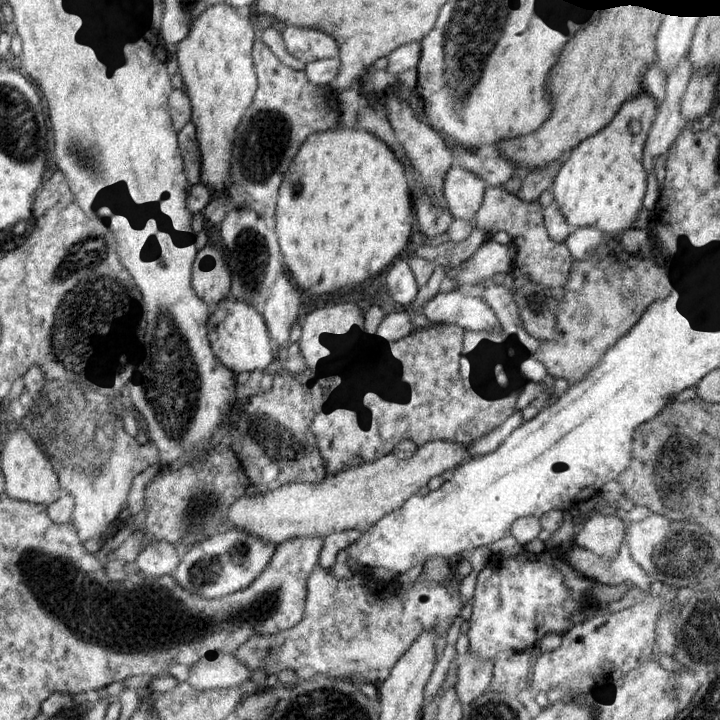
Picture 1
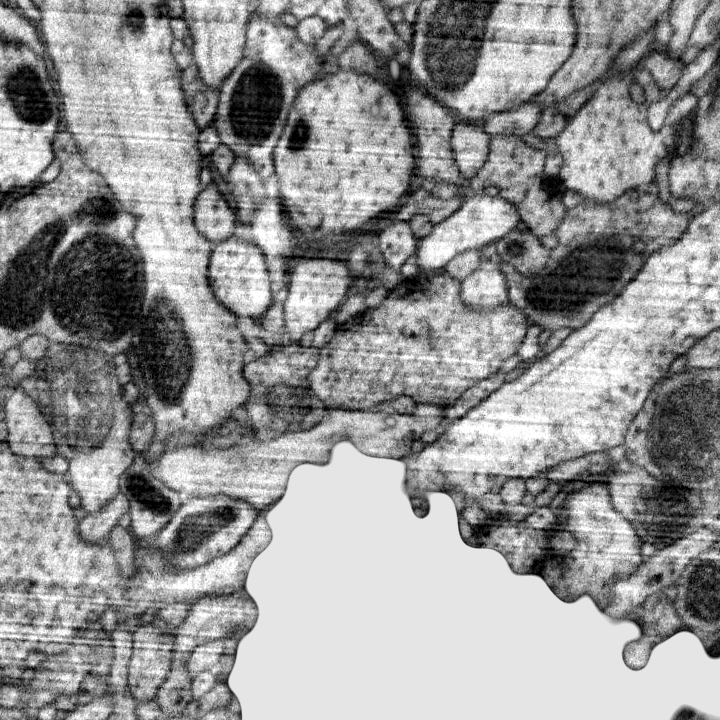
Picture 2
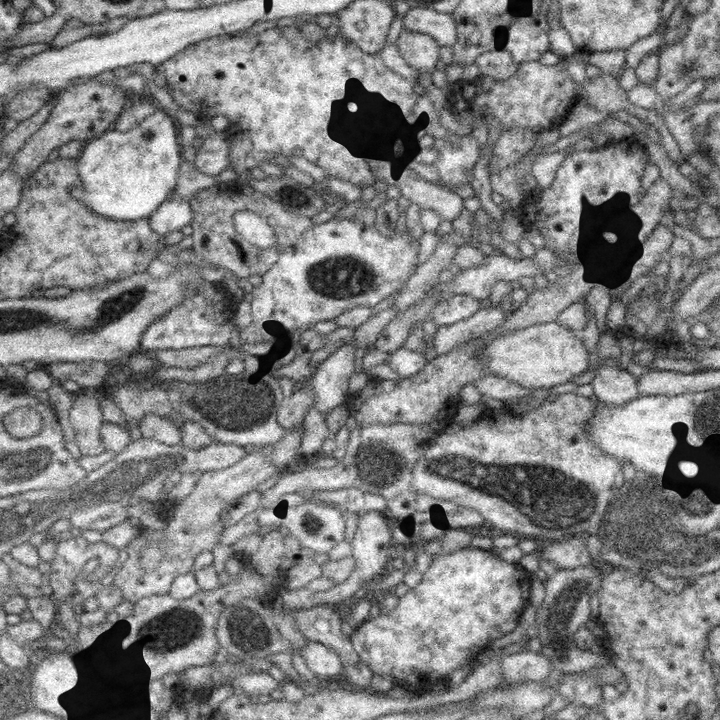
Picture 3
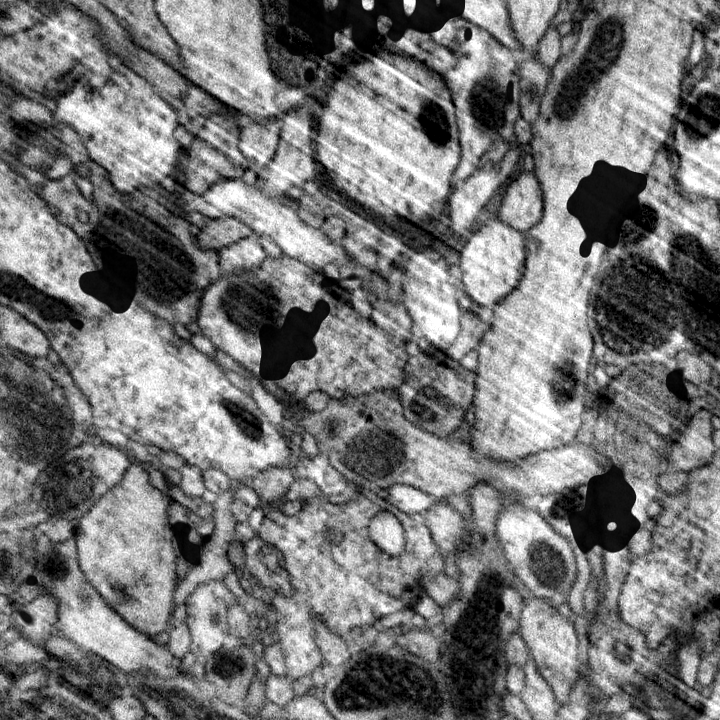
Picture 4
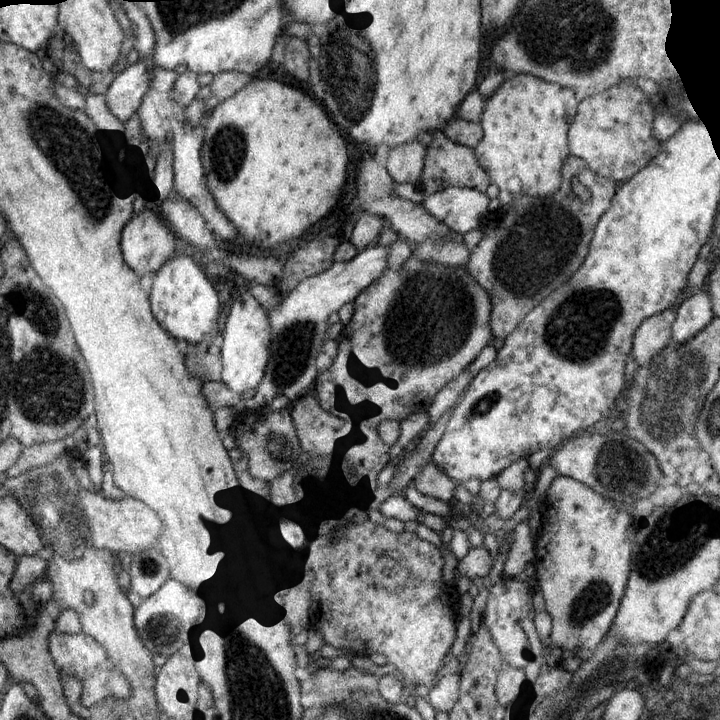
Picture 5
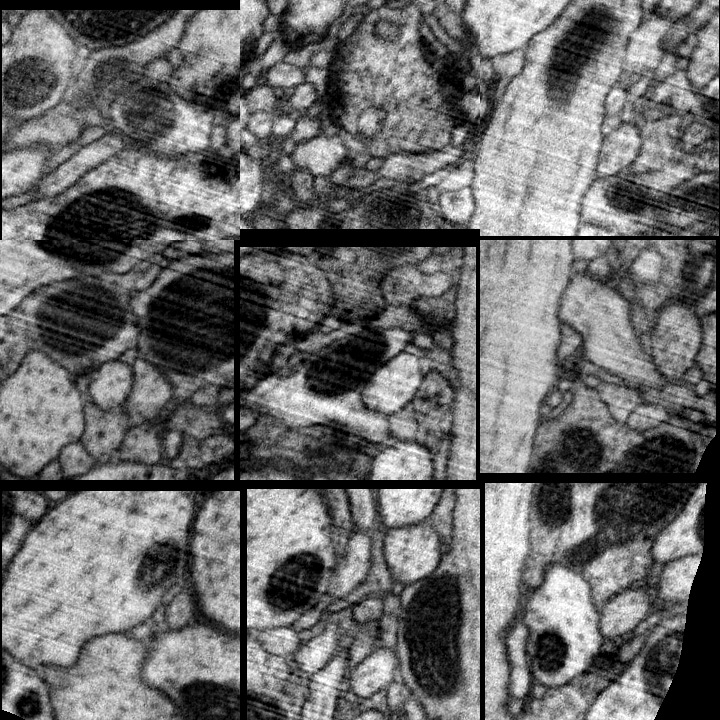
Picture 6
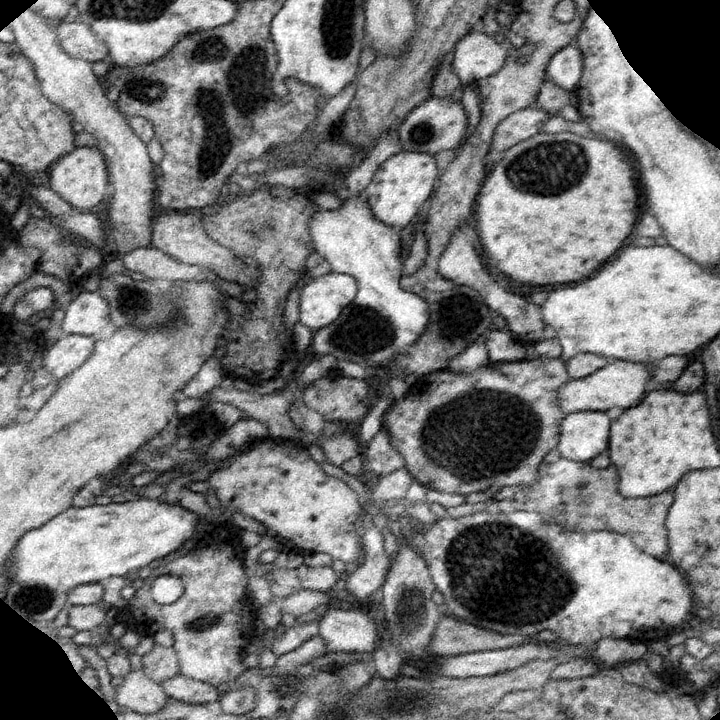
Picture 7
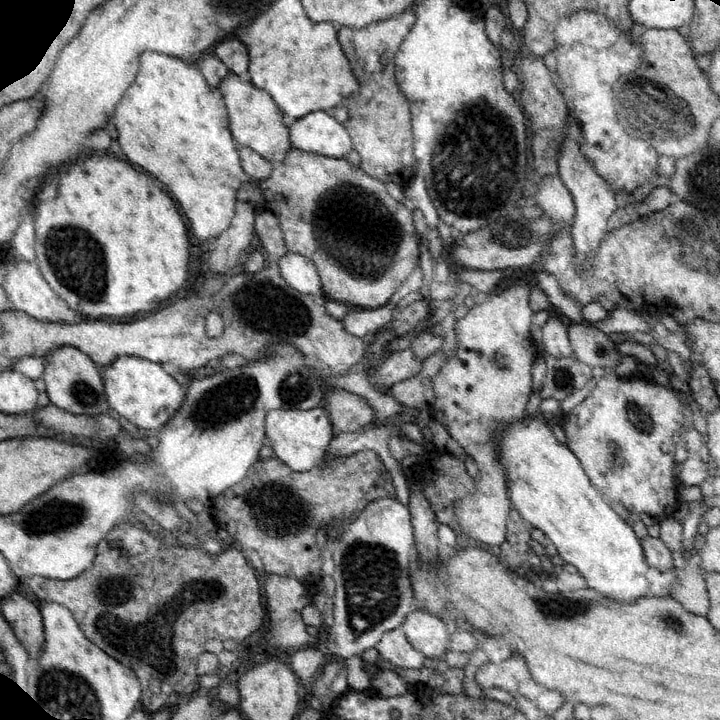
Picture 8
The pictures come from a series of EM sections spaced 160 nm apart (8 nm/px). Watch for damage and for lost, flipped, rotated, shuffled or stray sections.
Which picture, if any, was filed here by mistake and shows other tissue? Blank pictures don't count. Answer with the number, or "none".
3

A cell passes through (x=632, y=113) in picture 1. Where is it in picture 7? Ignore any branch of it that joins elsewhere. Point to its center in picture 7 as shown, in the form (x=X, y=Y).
(x=653, y=447)

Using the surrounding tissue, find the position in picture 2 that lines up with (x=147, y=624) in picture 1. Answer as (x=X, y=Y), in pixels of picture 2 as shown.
(x=145, y=577)

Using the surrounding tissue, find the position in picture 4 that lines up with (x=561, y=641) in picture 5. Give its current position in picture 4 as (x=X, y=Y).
(x=172, y=639)

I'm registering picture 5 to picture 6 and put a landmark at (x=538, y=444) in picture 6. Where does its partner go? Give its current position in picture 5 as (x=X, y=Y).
(x=77, y=377)

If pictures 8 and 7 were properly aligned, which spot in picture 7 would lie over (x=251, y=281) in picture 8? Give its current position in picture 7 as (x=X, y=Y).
(x=474, y=317)

